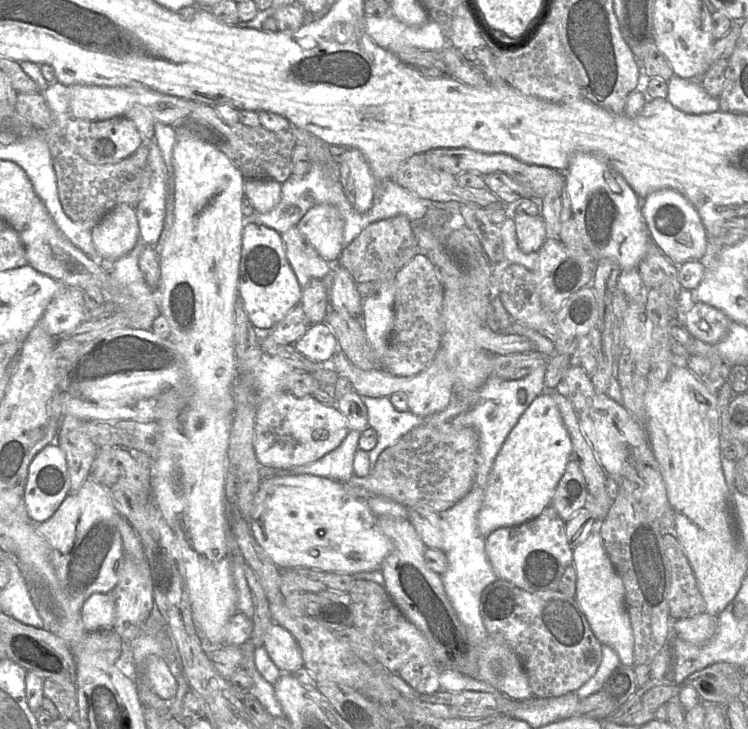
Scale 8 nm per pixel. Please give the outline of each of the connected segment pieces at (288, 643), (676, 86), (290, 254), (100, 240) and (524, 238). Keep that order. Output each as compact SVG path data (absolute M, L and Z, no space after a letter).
M279 624L268 628L263 647L283 674L293 674L304 666L301 649L293 635Z
M673 75L667 82L667 100L678 110L693 115L719 110L719 98L709 95L700 80L687 80Z
M296 226L281 234L286 257L304 288L312 280L322 280L333 268L299 233Z
M119 204L92 230L92 241L99 256L117 260L128 254L140 238L135 207Z
M513 207L509 217L513 218L516 225L519 249L524 254L538 252L547 239L545 224L541 215L517 214Z

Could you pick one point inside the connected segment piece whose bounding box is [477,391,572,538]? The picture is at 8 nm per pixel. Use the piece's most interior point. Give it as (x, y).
(532, 460)

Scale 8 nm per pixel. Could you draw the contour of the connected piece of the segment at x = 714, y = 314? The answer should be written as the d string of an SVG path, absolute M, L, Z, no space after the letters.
M696 301L685 315L684 324L695 339L707 344L716 344L727 335L732 322L719 309Z

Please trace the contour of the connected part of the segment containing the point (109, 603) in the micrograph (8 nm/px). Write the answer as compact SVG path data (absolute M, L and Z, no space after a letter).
M94 593L83 604L81 615L87 631L112 630L115 602L111 593Z

